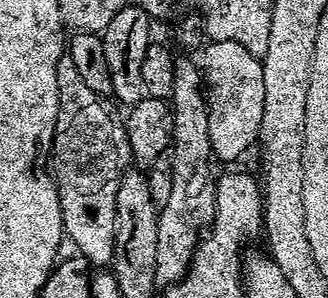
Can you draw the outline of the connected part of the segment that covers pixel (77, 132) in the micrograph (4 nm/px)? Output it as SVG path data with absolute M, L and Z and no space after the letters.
M69 54L57 62L57 90L59 105L49 171L59 192L63 231L66 239L79 247L76 248L78 255L84 256L91 266L107 266L115 257L117 190L133 160L129 128L124 117L122 120L115 113L116 105L81 78Z

